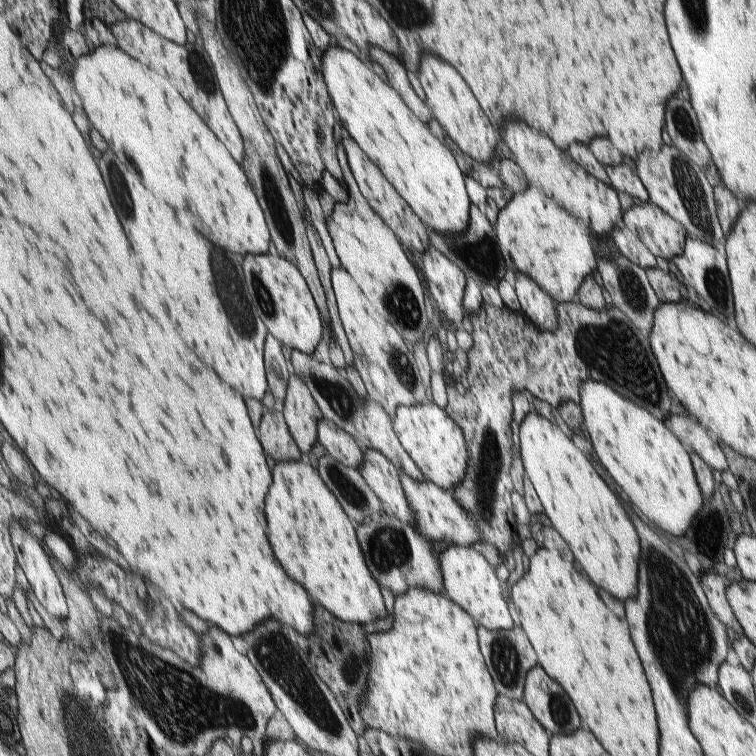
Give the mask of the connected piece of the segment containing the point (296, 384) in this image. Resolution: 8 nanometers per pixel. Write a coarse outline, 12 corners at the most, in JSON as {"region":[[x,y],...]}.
{"region":[[296,373],[281,411],[302,456],[322,411]]}

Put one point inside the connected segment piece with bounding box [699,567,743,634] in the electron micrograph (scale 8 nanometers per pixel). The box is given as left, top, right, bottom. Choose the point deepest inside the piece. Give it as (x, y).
(714, 585)

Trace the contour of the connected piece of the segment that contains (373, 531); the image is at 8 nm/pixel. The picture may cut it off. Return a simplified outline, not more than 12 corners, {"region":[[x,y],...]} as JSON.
{"region":[[380,512],[356,526],[366,566],[394,596],[444,592],[433,542]]}

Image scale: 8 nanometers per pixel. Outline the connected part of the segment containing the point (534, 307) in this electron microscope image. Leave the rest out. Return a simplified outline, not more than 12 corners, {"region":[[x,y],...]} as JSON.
{"region":[[516,272],[522,310],[538,328],[557,330],[559,302]]}

